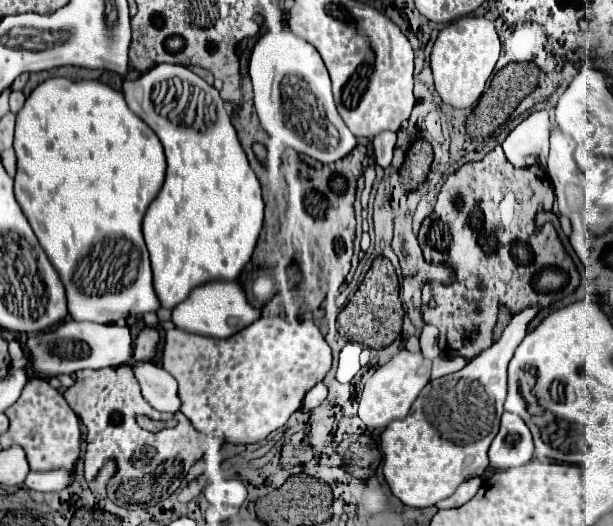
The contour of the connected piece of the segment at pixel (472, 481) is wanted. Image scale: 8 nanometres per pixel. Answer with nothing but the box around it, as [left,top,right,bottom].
[437,476,481,508]

